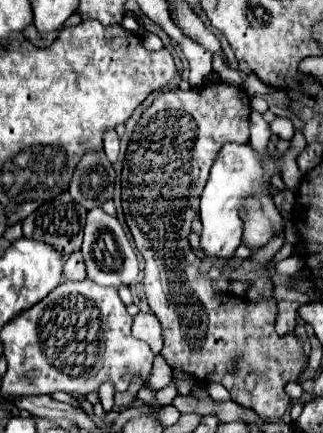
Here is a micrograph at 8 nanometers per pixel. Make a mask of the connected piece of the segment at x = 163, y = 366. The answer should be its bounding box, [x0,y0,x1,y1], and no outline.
[147,356,173,390]

